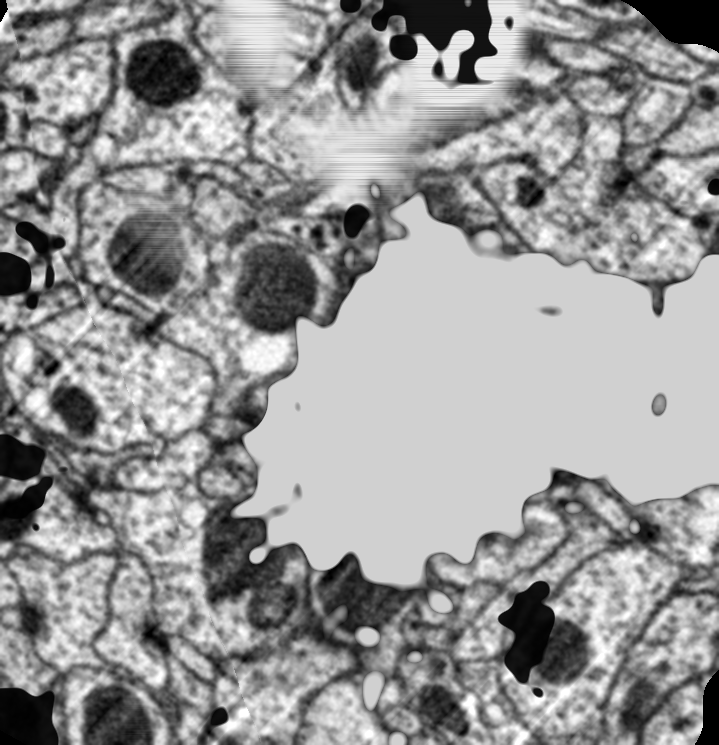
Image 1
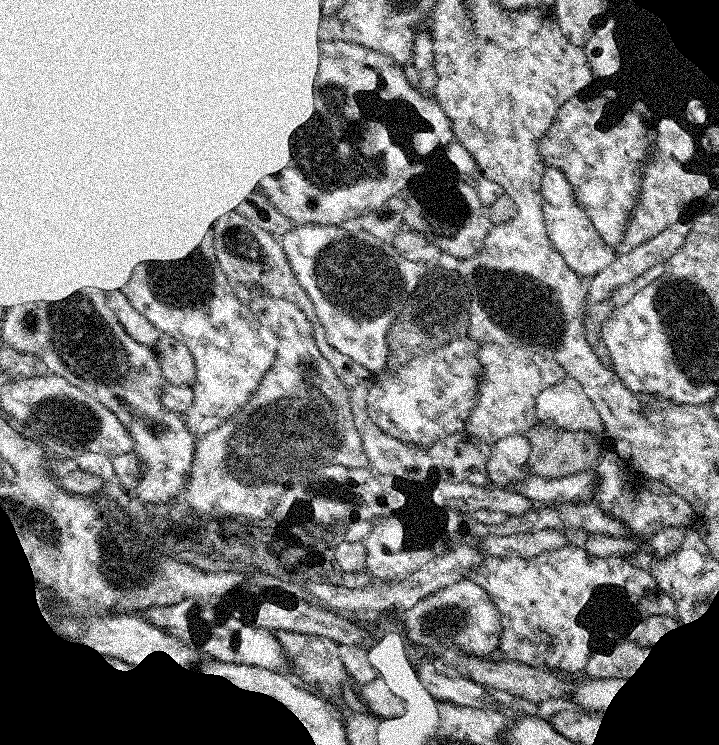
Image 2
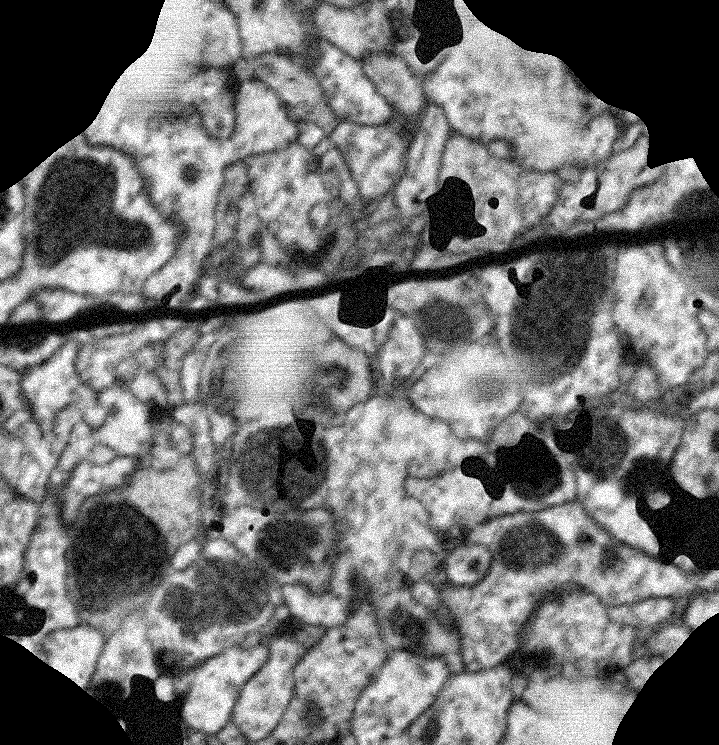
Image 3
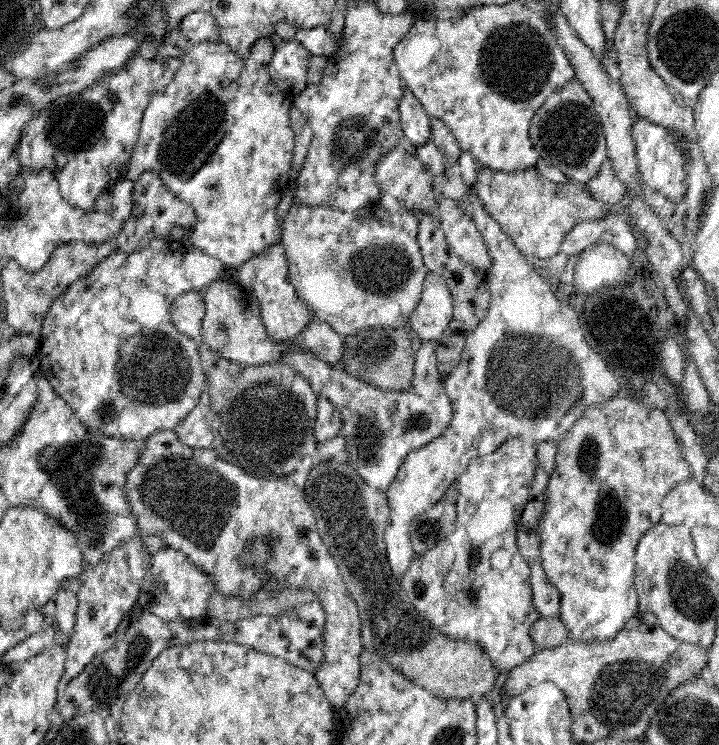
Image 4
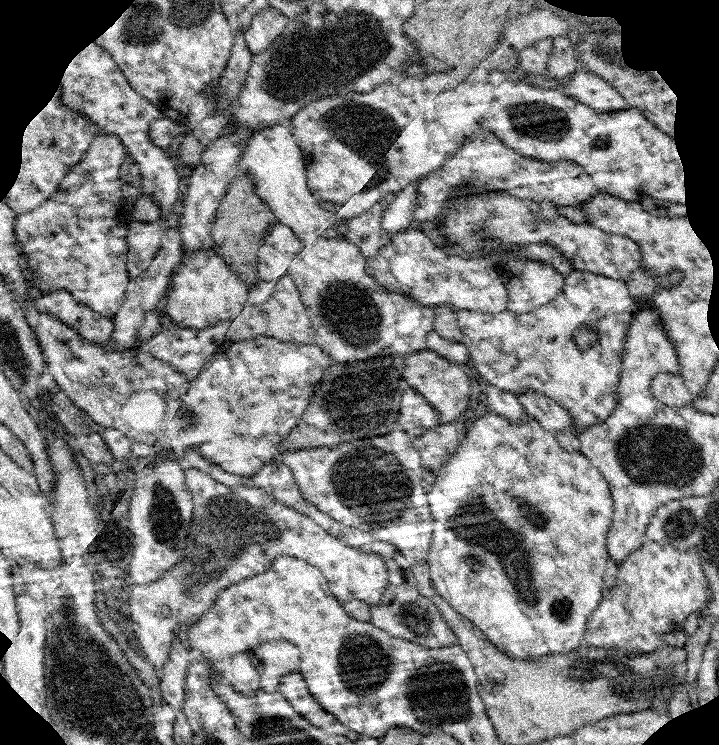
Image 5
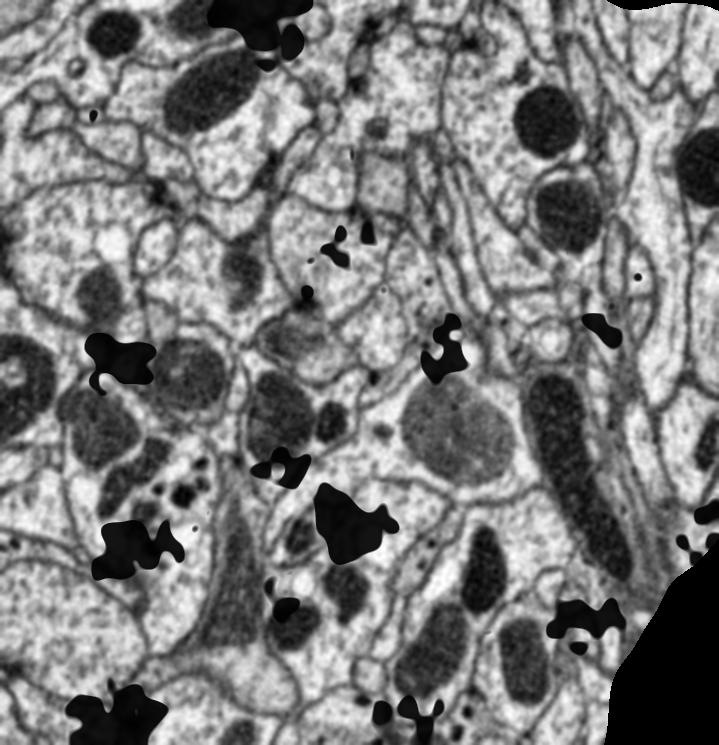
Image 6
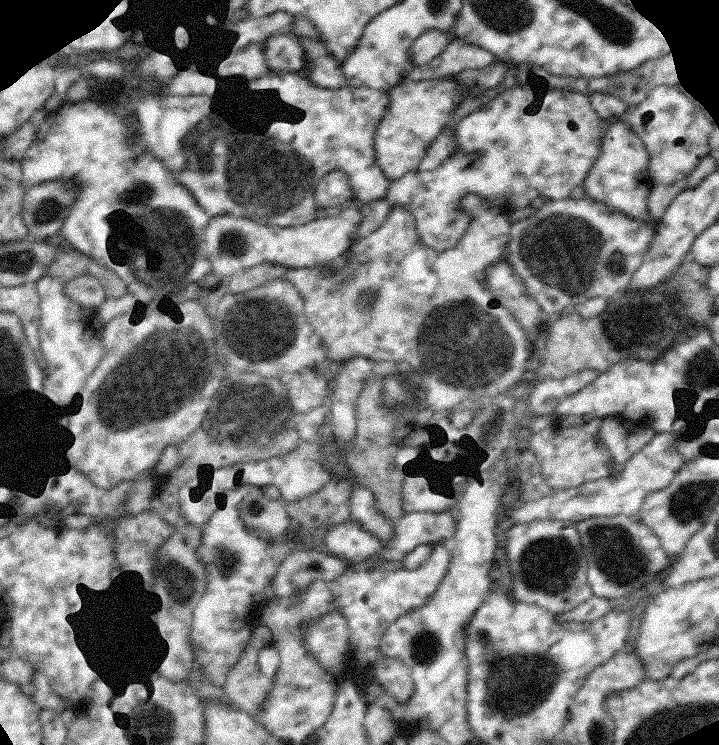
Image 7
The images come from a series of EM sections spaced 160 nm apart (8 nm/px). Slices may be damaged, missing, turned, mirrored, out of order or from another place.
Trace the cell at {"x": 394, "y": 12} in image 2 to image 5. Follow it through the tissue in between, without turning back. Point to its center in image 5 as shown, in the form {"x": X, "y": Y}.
{"x": 648, "y": 456}

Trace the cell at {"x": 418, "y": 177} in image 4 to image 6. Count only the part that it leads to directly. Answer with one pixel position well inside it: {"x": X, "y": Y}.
{"x": 386, "y": 183}

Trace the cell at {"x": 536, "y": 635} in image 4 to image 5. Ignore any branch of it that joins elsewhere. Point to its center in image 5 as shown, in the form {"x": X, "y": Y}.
{"x": 395, "y": 744}

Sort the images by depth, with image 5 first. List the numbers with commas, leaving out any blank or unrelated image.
5, 2, 6, 4, 1, 7, 3

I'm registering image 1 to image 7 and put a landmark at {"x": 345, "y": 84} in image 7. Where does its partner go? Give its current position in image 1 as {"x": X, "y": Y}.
{"x": 130, "y": 555}

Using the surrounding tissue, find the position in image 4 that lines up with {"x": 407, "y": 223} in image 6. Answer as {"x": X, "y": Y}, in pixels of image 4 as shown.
{"x": 418, "y": 200}

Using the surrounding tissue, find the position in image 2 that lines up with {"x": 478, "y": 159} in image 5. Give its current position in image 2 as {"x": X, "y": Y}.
{"x": 689, "y": 188}

